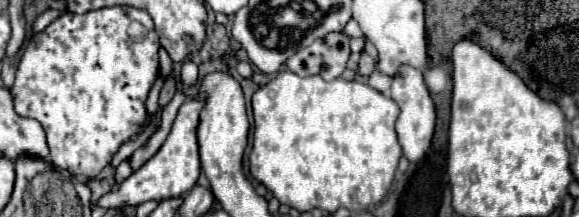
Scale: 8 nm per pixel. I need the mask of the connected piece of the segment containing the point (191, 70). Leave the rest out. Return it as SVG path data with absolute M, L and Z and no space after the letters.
M186 61L180 73L180 79L184 85L194 85L198 81L198 65L194 61Z

